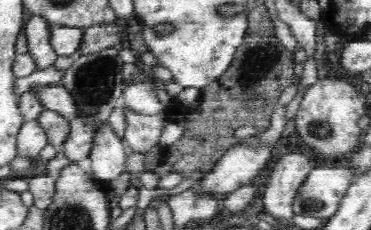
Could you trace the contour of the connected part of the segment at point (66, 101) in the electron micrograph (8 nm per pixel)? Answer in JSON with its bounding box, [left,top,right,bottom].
[31,83,79,121]

